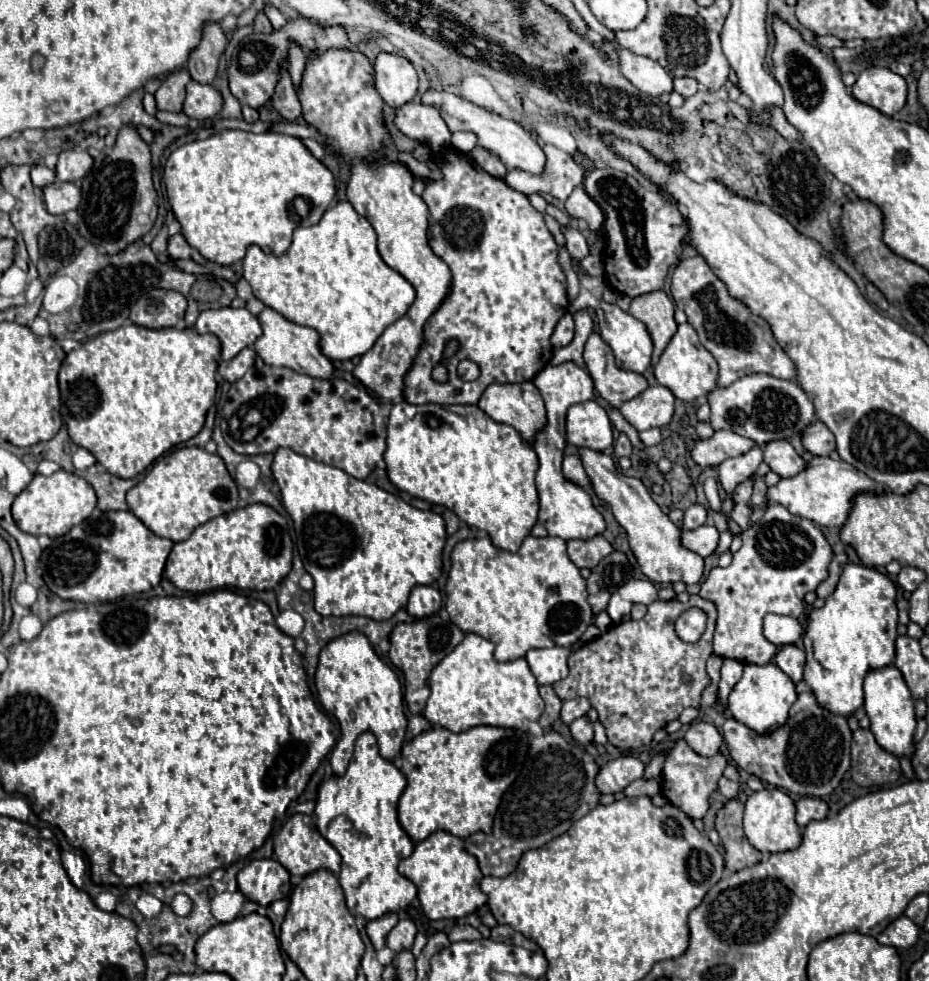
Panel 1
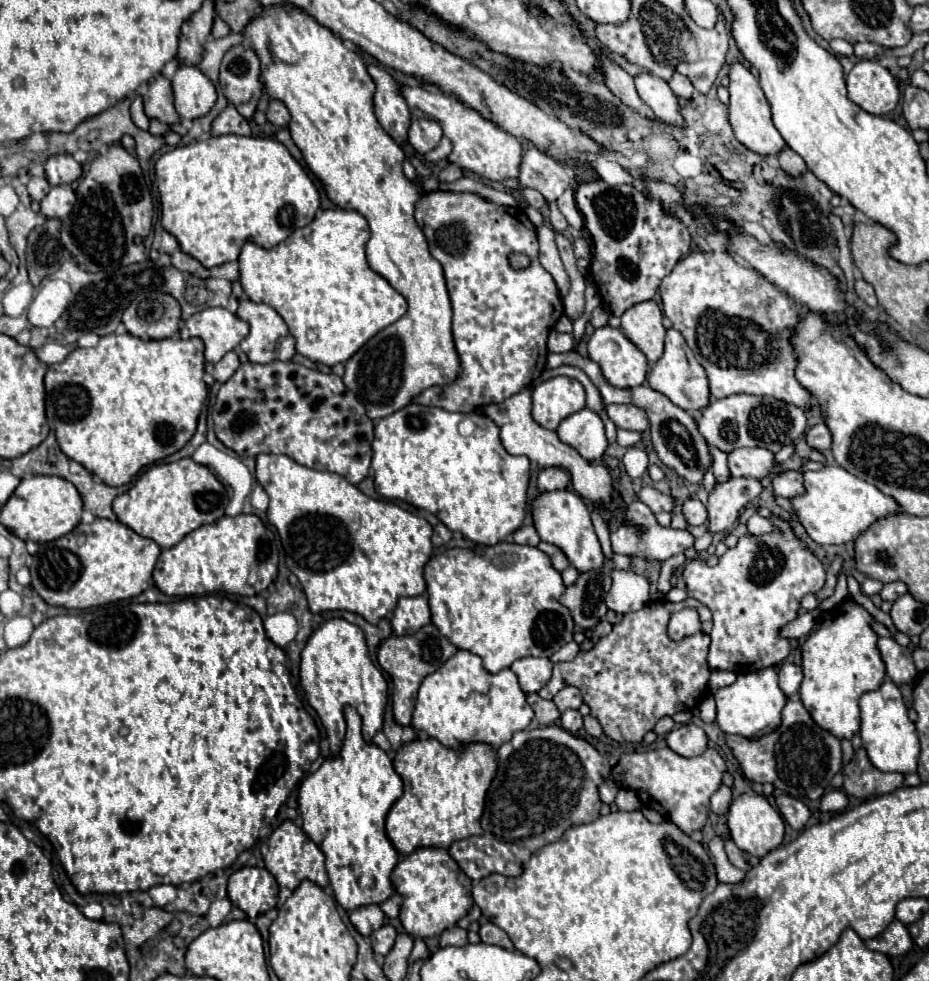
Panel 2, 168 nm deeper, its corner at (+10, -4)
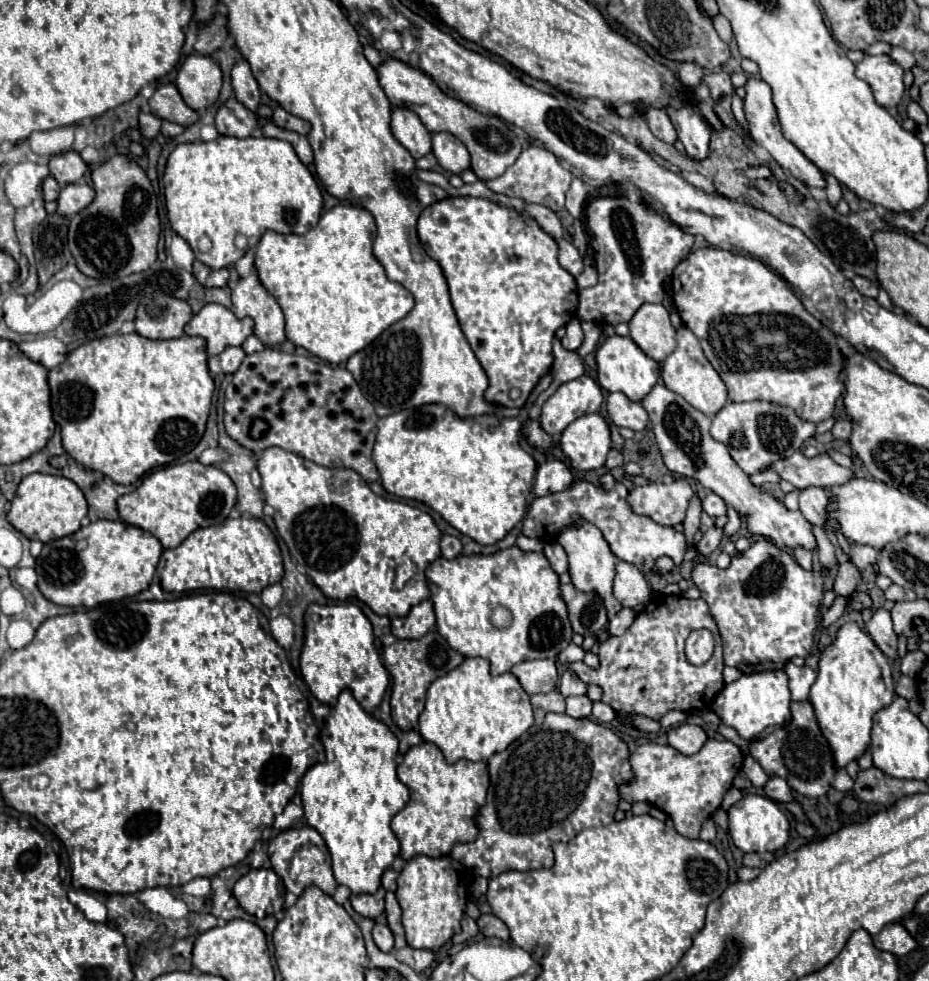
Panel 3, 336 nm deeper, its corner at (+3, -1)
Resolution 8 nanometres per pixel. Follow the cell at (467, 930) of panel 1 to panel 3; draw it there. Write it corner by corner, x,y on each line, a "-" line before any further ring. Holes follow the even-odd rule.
469,915
463,917
461,927
463,927
463,931
461,931
459,935
453,937
453,943
455,943
455,945
459,945
459,943
467,943
467,941
471,941
471,939
475,939
475,937
479,935
479,927
477,927
477,923
475,923

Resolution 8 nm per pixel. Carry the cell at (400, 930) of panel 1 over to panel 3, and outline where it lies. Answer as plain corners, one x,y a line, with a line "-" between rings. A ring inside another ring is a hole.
375,923
375,927
373,927
373,941
375,941
375,945
377,945
381,951
391,951
391,949
393,949
391,929
389,929
387,925

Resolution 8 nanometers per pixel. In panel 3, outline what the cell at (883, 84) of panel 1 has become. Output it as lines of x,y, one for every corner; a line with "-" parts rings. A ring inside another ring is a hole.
865,55
857,65
857,77
869,83
873,97
883,107
895,107
903,93
903,69
889,55

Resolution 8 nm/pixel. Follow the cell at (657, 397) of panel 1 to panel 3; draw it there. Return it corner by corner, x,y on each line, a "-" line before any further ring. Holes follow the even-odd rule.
611,393
607,397
609,419
617,427
627,427
633,431
643,431
647,427
647,411
641,403
627,399
623,393

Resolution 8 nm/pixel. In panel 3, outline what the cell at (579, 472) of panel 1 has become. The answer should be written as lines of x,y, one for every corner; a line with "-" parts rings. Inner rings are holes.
549,459
537,467
535,483
533,483
533,495
543,497
549,493
557,493
567,489
573,483
569,467
559,459

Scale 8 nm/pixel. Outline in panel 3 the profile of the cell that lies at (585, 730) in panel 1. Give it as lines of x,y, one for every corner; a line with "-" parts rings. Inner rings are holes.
573,695
567,697
567,715
579,719
579,717
591,717
591,705
593,701
587,695

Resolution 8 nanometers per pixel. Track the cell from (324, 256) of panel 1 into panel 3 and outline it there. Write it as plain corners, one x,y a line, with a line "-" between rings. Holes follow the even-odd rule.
335,205
305,235
267,231
261,237
255,267
261,283
283,309
285,333
293,345
305,347
323,361
341,363
413,309
413,295
389,281
373,255
375,235
375,219
367,209

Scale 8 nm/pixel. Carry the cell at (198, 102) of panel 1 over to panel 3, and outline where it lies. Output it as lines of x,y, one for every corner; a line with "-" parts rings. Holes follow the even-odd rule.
193,53
189,55
177,73
177,89
183,101
199,111
211,107
221,91
221,69
219,65
207,57

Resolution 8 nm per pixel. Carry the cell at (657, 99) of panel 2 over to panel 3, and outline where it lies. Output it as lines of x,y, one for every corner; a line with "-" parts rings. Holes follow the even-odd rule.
691,105
683,107
683,111
667,111
673,121
679,141
685,145
685,151
691,159
703,161
709,157
709,125
705,119
693,111

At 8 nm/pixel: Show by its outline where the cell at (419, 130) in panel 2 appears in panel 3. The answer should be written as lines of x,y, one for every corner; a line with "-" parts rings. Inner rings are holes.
451,133
433,135
433,153
445,171
463,173
471,167
471,155
467,147
463,147
463,143
459,143
459,139
455,139

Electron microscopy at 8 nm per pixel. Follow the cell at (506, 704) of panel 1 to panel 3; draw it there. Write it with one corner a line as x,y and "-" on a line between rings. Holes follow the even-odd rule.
465,659
455,671
435,679
427,691
425,709
419,715
419,733
423,741
435,743
447,763
459,759
487,761
493,753
505,751
519,735
533,725
533,707
529,695
511,673
491,677
489,661

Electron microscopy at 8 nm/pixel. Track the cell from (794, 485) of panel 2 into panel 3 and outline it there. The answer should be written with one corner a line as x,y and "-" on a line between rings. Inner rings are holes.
807,487
801,491
799,495
799,511
803,513
803,517
819,527
827,525
829,519
829,497
825,493
825,489
821,487

